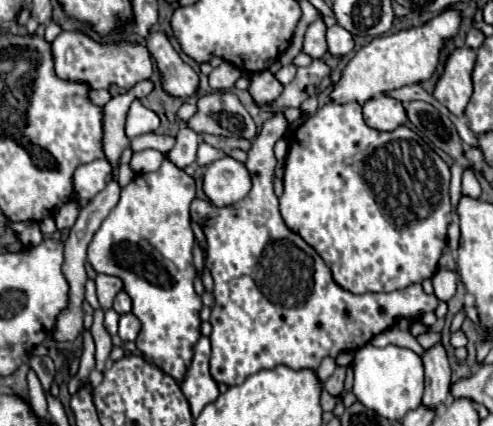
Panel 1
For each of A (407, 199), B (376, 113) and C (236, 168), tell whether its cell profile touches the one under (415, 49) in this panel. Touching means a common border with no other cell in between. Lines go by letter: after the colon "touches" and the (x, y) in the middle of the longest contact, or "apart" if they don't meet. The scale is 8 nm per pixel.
A: touches (345, 103)
B: touches (374, 96)
C: apart

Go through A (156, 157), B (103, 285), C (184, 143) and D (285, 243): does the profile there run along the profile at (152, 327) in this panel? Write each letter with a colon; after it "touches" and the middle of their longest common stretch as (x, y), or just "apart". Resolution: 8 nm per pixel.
A: touches (152, 170)
B: touches (113, 276)
C: touches (174, 164)
D: touches (189, 208)

